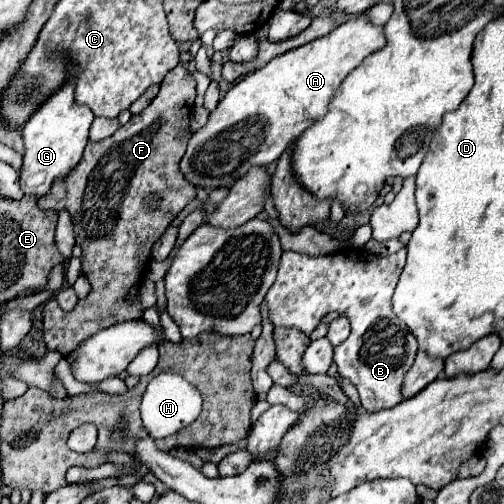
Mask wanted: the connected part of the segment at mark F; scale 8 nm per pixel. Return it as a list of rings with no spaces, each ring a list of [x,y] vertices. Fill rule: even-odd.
[[[178,64],[168,72],[164,78],[164,84],[160,84],[158,96],[142,110],[138,116],[132,116],[130,122],[114,132],[114,136],[102,140],[102,142],[88,142],[82,160],[68,172],[64,180],[56,180],[50,188],[50,192],[42,198],[38,198],[38,206],[42,210],[68,210],[74,222],[76,230],[76,242],[82,246],[82,276],[88,278],[92,290],[90,294],[76,304],[74,312],[64,312],[59,308],[55,298],[51,298],[44,304],[44,342],[48,350],[60,348],[62,354],[70,354],[74,348],[78,348],[90,334],[100,332],[112,324],[118,324],[120,320],[134,320],[142,318],[142,300],[140,300],[140,286],[146,272],[146,264],[150,262],[150,250],[156,244],[156,240],[164,234],[164,230],[170,226],[170,222],[182,212],[186,204],[190,204],[196,198],[196,188],[180,176],[178,162],[184,156],[186,140],[190,136],[178,138],[178,134],[184,134],[190,106],[194,106],[196,100],[196,80],[192,78],[190,70],[184,64]],[[148,196],[158,196],[158,208],[146,208],[144,200]]]

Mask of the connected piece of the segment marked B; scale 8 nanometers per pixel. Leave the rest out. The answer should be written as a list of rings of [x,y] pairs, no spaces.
[[[406,248],[382,258],[370,258],[360,250],[342,250],[316,258],[284,252],[278,278],[264,298],[272,326],[298,328],[310,334],[330,312],[344,314],[350,320],[352,332],[346,342],[334,348],[334,362],[338,364],[340,376],[356,386],[362,406],[368,412],[400,404],[404,372],[408,372],[416,358],[416,338],[392,312],[392,294],[404,264]]]

